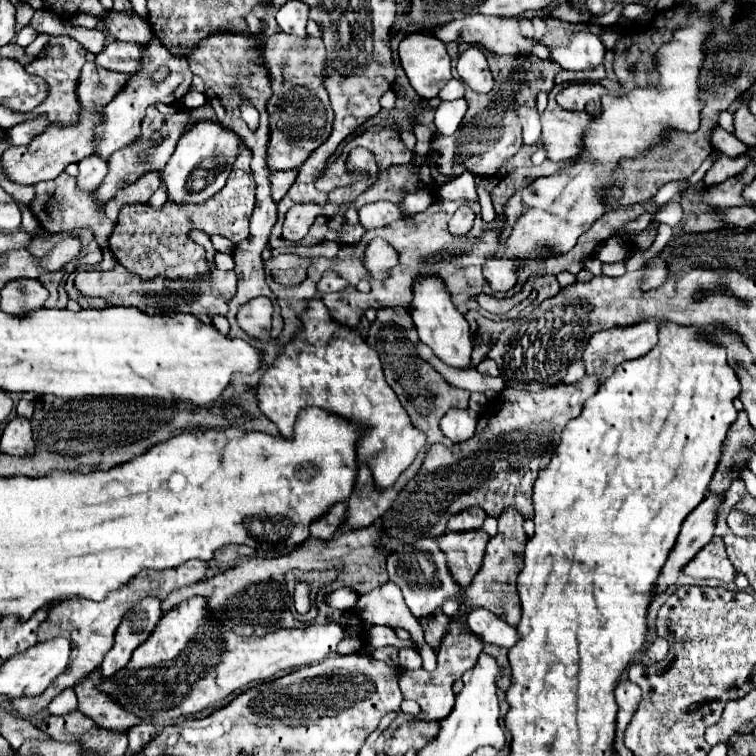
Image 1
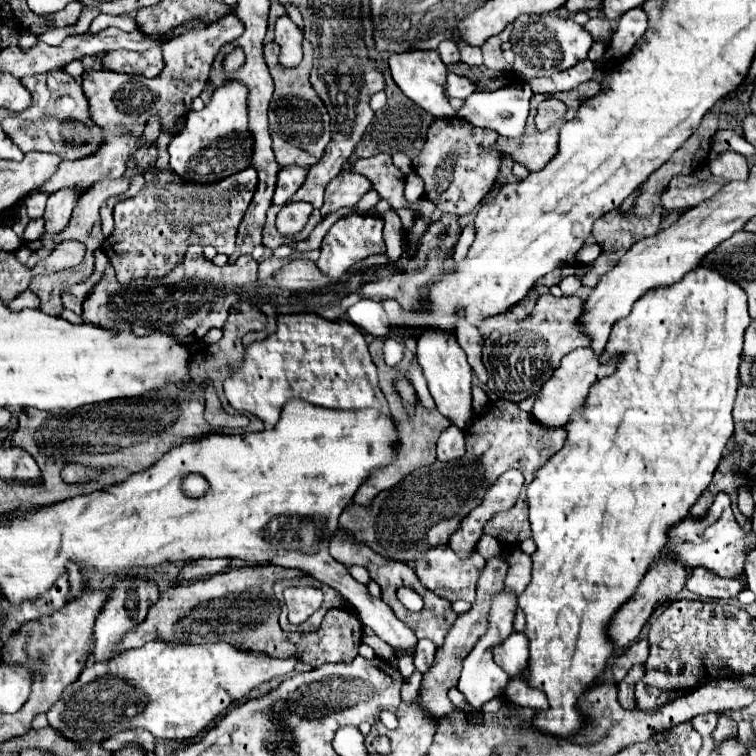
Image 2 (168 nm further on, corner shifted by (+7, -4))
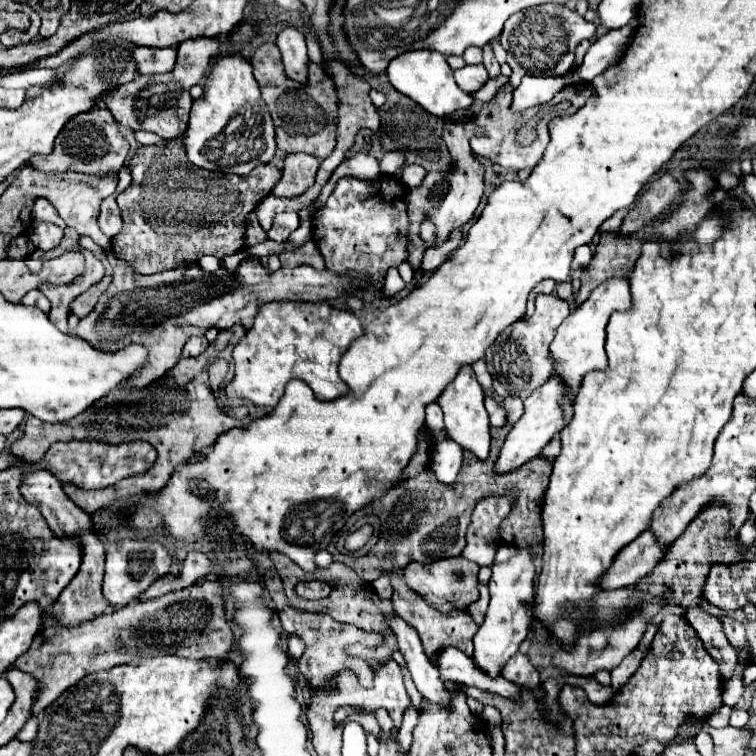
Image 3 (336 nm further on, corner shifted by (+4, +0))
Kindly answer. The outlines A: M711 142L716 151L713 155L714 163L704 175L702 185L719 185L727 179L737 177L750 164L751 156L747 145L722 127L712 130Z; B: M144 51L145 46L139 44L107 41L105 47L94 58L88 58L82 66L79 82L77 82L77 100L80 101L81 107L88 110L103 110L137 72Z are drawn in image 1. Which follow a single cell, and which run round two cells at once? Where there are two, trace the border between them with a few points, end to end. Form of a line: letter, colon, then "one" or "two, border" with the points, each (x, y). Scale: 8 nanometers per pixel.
A: two, border (716, 151), (718, 150), (726, 156), (733, 157), (747, 154)
B: two, border (93, 58), (100, 67), (105, 67), (111, 71), (129, 72), (132, 74)

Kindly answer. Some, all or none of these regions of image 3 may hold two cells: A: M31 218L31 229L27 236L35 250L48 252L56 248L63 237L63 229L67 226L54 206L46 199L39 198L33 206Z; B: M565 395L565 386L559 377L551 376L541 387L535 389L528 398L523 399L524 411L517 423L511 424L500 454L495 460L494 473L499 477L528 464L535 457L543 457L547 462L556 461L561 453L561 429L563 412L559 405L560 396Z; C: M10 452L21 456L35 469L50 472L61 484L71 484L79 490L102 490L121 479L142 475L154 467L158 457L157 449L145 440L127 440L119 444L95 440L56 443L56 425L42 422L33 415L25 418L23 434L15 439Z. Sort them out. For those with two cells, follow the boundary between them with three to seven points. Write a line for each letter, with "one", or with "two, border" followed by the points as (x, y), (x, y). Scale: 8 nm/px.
A: two, border (32, 222), (51, 222), (62, 230)
B: two, border (560, 432), (558, 431), (540, 450), (539, 455)
C: two, border (55, 443), (47, 449), (38, 462), (32, 464)

